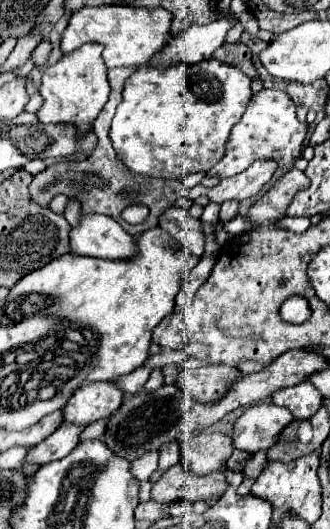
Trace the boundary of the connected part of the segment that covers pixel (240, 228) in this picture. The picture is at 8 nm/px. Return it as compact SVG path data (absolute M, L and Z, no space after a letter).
M238 215L227 223L221 223L221 225L228 233L235 236L241 235L241 233L245 233L245 231L251 229L251 225L241 215Z

